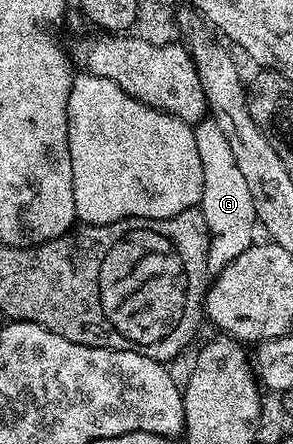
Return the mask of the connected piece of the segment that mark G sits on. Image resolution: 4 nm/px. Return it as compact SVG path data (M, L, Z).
M210 117L202 118L194 126L194 137L203 169L204 185L199 208L209 231L208 269L210 274L216 275L254 244L257 216L251 191L236 166L231 147L217 121Z

